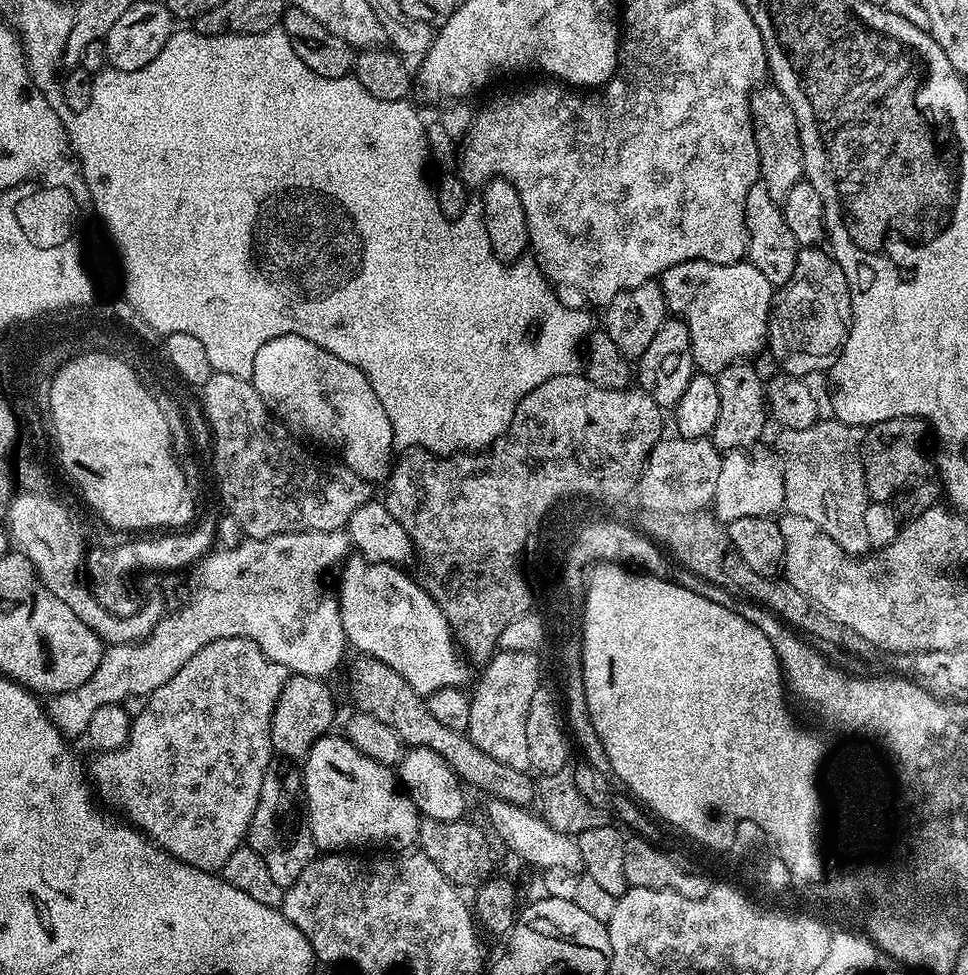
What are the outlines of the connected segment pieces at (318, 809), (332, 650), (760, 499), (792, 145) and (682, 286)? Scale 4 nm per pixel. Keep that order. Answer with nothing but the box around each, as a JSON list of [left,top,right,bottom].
[[302,735,420,853],[47,531,350,737],[711,447,786,525],[750,87,805,205],[658,260,774,376]]

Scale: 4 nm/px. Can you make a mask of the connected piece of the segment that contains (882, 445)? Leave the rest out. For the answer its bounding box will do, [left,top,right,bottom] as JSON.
[862,418,926,501]

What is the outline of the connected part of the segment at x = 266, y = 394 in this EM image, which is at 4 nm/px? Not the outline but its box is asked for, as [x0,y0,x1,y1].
[251,336,394,481]

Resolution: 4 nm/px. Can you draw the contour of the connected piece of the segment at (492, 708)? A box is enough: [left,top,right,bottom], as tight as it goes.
[467,651,541,772]

